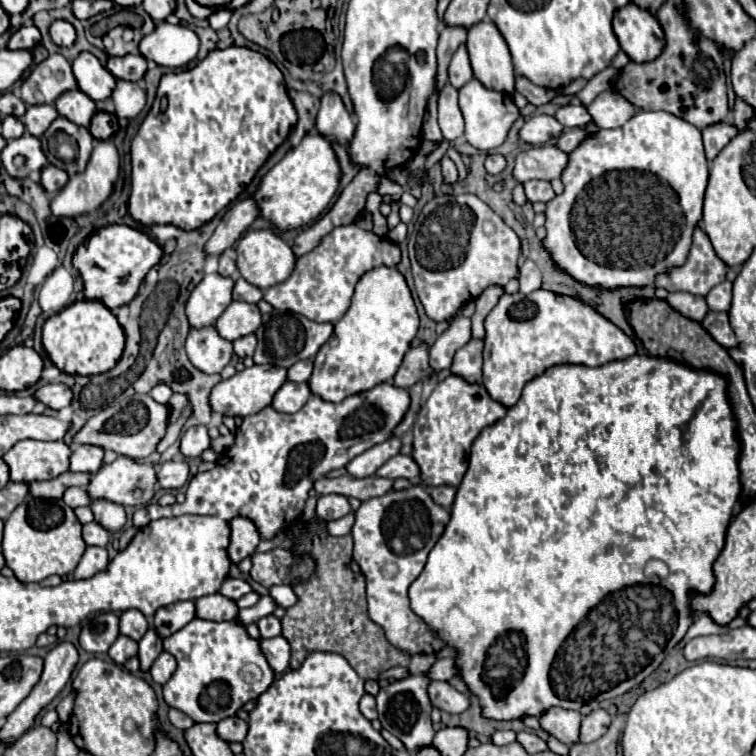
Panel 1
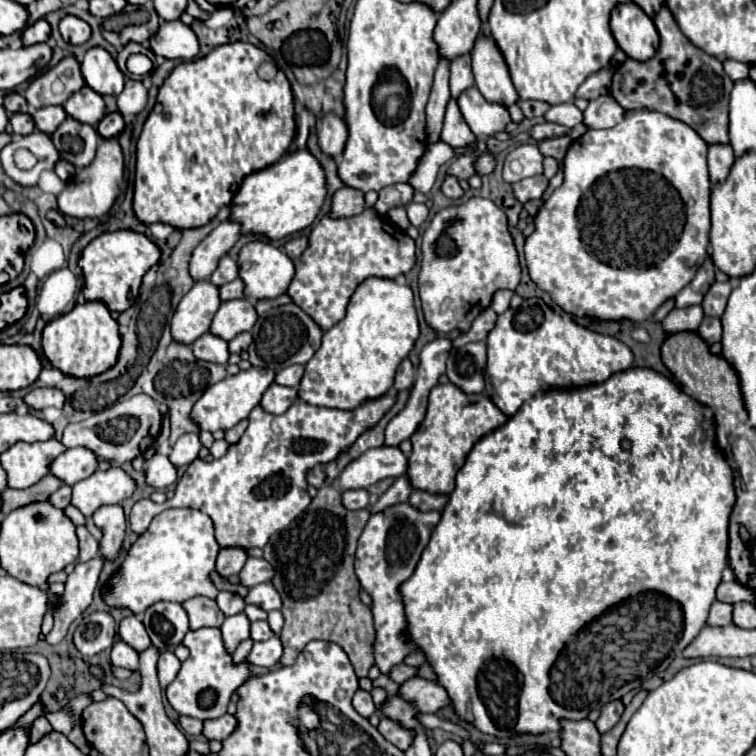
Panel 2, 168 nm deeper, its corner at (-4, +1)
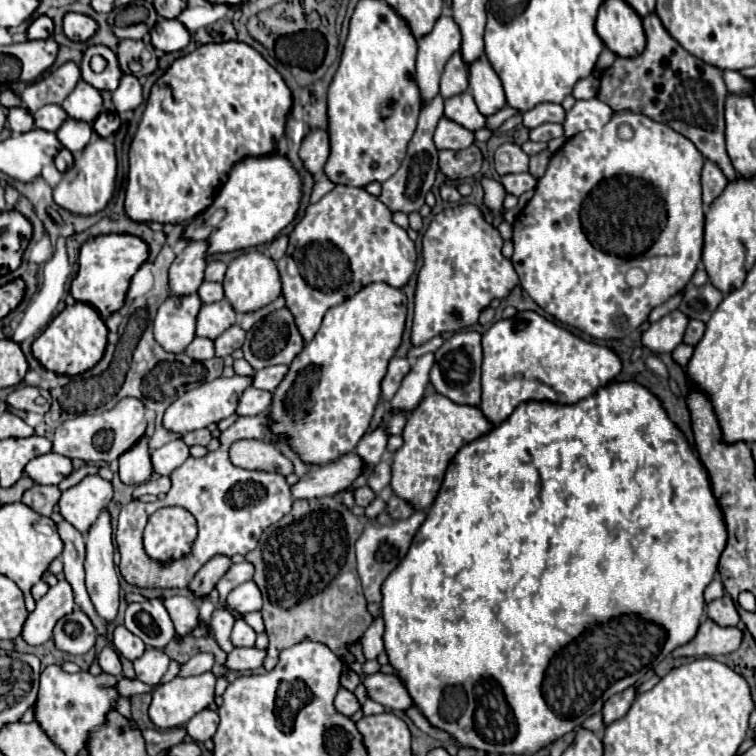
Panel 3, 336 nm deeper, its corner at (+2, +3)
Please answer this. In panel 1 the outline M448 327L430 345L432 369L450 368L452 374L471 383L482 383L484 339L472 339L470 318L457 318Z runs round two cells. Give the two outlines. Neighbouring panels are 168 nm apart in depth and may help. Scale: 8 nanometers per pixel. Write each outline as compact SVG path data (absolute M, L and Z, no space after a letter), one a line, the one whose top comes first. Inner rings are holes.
M457 318L430 345L429 356L432 369L436 372L450 368L455 353L472 340L472 323L470 318Z
M472 339L455 353L450 371L471 383L482 383L484 339Z

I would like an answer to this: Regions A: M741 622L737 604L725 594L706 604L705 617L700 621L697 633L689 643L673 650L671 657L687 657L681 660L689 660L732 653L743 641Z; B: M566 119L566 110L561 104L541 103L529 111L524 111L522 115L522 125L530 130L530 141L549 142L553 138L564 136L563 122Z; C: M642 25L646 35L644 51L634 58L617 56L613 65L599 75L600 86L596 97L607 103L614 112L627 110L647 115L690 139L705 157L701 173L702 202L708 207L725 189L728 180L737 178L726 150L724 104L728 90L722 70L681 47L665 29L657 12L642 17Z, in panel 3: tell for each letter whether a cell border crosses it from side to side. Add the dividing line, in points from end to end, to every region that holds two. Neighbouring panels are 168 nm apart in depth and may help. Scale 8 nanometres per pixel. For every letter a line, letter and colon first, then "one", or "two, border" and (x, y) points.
A: two, border (705, 617), (710, 617), (721, 625), (740, 626)
B: two, border (561, 124), (557, 122), (543, 122), (529, 129)
C: two, border (705, 158), (712, 160), (720, 168), (727, 180)

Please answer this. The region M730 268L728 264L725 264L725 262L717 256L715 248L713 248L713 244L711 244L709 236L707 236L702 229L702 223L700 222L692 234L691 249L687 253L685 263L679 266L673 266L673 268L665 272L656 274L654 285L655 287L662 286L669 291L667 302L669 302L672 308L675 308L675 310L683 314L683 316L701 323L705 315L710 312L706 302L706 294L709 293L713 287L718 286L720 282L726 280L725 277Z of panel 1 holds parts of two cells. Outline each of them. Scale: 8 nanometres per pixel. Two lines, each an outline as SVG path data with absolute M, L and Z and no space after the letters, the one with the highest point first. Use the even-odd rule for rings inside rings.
M700 222L692 234L691 249L687 253L685 263L679 266L673 266L673 268L665 272L656 274L654 285L655 287L662 286L666 288L669 293L682 291L706 297L706 294L709 293L713 287L718 286L720 282L726 280L725 277L730 268L728 264L725 264L725 262L717 256L715 248L713 248L713 244L711 244L709 236L707 236L702 229L702 223Z
M670 292L667 296L667 302L683 316L700 323L705 318L705 315L710 312L706 297L688 292Z

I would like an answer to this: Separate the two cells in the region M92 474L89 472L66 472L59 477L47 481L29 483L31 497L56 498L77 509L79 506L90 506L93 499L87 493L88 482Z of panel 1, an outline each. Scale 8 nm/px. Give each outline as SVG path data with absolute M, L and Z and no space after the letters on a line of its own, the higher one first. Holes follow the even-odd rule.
M66 472L59 477L47 481L35 481L29 483L31 497L62 499L63 494L70 487L86 488L91 481L92 474L89 472Z
M83 487L68 488L65 494L63 494L62 500L74 509L79 508L79 506L90 506L93 503L93 499L87 493L87 489Z

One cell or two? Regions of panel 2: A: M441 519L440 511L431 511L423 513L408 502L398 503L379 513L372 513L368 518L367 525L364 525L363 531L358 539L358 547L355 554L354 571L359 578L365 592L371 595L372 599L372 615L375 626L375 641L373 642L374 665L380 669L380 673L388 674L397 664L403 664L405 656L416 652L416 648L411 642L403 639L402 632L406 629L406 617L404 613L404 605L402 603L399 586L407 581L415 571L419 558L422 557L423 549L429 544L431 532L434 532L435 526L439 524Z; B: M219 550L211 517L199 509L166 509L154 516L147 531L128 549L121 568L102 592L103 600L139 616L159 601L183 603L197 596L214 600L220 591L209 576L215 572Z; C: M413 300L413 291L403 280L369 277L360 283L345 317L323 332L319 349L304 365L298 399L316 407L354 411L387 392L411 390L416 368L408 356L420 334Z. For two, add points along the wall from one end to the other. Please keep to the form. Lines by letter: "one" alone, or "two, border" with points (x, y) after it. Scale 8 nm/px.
A: one
B: one
C: two, border (407, 358), (396, 368), (392, 385), (393, 390)

